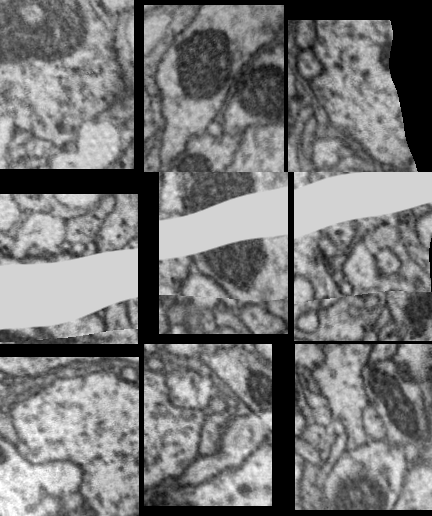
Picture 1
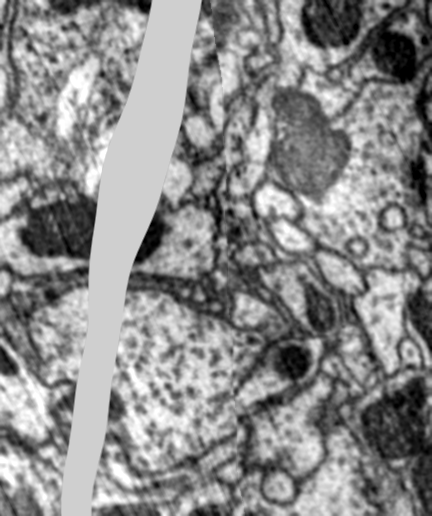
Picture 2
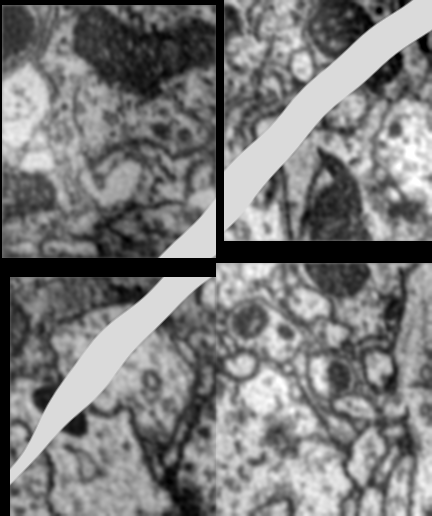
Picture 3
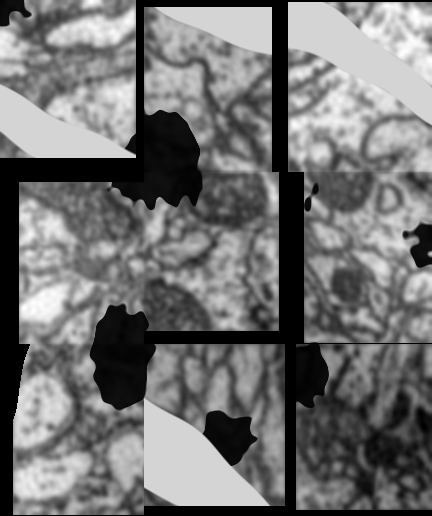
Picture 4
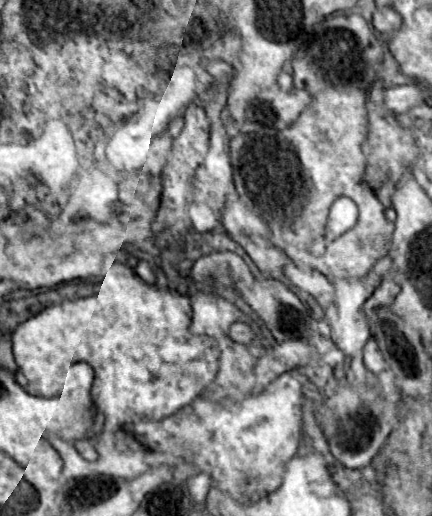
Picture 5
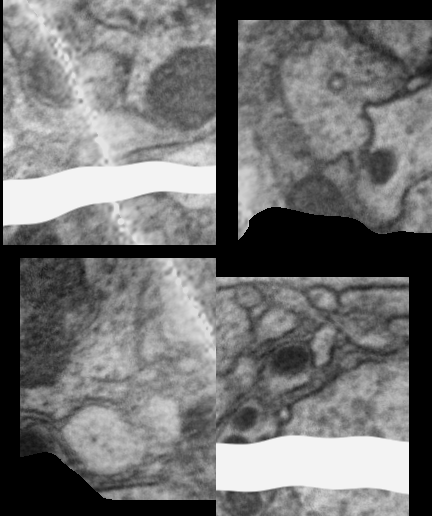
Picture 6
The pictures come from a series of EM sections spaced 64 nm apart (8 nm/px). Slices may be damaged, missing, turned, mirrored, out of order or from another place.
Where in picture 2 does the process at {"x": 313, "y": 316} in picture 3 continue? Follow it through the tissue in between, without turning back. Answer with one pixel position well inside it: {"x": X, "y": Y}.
{"x": 268, "y": 202}

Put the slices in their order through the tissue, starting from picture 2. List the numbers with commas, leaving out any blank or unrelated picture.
2, 1, 5, 4, 6, 3

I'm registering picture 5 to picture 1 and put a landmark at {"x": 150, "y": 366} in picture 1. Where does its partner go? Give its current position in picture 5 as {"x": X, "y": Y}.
{"x": 176, "y": 285}

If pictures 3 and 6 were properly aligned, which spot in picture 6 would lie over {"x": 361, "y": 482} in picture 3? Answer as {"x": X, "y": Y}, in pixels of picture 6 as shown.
{"x": 401, "y": 337}

